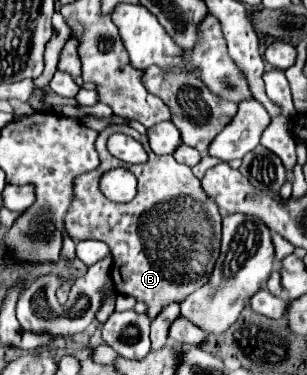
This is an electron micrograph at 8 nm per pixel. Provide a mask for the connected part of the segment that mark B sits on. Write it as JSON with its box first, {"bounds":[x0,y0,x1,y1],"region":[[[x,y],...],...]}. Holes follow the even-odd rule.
{"bounds":[64,126,220,318],"region":[[[110,126],[100,132],[96,150],[100,154],[100,168],[76,180],[76,200],[72,202],[72,208],[68,210],[64,221],[66,234],[74,242],[86,238],[104,240],[110,246],[114,258],[114,288],[124,296],[146,302],[146,314],[156,318],[164,306],[182,302],[188,294],[202,288],[208,282],[214,270],[214,262],[220,254],[218,206],[204,192],[200,180],[190,170],[200,162],[200,152],[180,144],[174,156],[156,156],[150,150],[148,138],[130,126]],[[112,130],[128,134],[144,144],[148,162],[122,164],[118,158],[114,158],[106,150],[106,140],[112,136]],[[116,166],[128,168],[138,180],[138,194],[128,204],[114,204],[98,188],[100,174]]]}

